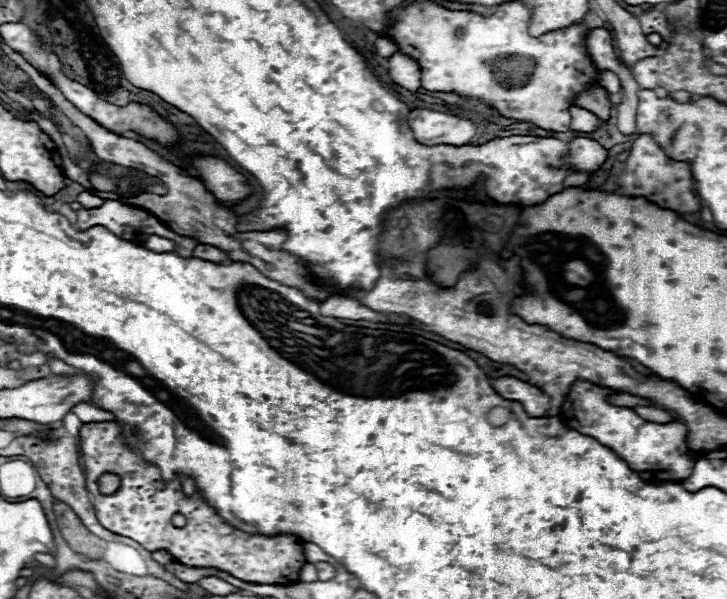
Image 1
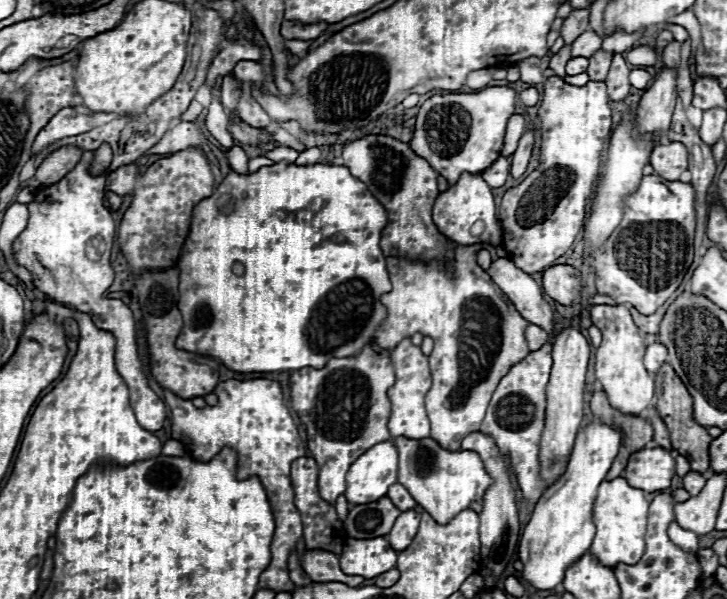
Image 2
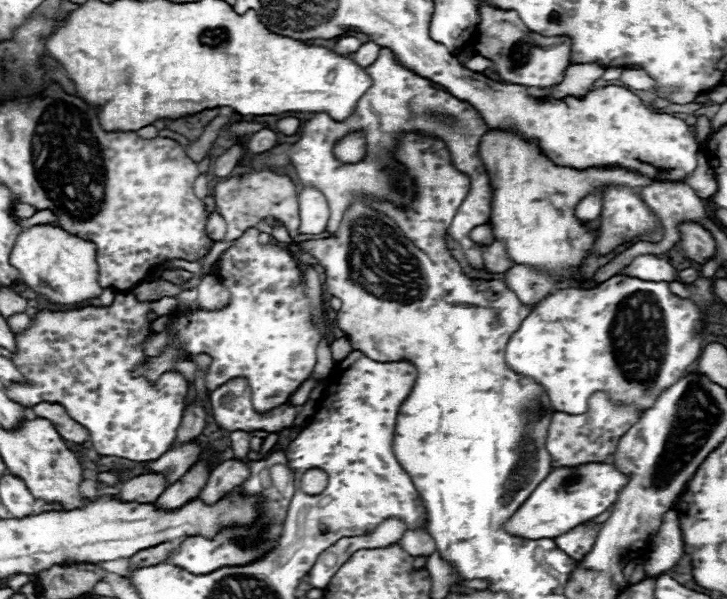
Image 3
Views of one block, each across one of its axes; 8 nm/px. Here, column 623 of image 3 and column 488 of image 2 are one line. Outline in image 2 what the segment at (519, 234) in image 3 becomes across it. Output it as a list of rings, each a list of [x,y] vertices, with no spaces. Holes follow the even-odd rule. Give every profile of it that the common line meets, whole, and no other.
[[[500,156],[490,168],[486,168],[486,170],[482,172],[482,178],[484,178],[492,188],[500,188],[500,186],[506,182],[508,174],[510,174],[510,162],[508,162],[508,158]]]

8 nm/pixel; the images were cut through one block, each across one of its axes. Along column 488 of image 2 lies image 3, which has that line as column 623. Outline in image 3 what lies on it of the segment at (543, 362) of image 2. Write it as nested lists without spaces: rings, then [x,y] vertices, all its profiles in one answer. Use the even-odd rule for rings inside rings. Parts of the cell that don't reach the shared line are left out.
[[[598,390],[598,394],[590,396],[590,406],[586,414],[562,414],[556,412],[552,416],[550,424],[550,436],[548,436],[548,452],[552,456],[552,466],[562,468],[562,466],[580,466],[588,462],[606,462],[606,458],[614,456],[614,450],[618,448],[618,438],[630,430],[634,422],[642,412],[638,412],[634,406],[620,406],[614,404],[606,392]]]

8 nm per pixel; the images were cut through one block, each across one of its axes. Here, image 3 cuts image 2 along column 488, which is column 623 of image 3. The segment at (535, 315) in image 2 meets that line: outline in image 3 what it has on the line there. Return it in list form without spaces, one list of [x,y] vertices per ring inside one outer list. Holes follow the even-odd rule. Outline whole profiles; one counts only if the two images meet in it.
[[[642,254],[636,256],[632,260],[632,264],[628,264],[622,274],[632,276],[632,278],[640,278],[646,282],[672,282],[676,278],[676,270],[670,262],[652,256],[652,254]]]

